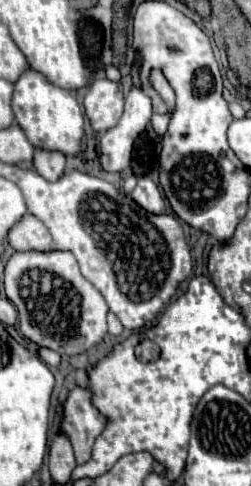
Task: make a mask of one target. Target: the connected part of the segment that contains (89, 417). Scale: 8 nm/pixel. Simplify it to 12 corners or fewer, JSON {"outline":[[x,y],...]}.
{"outline":[[75,388],[63,404],[61,434],[77,464],[91,458],[107,418],[91,392]]}

